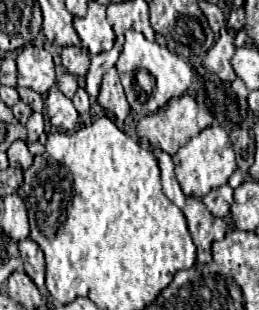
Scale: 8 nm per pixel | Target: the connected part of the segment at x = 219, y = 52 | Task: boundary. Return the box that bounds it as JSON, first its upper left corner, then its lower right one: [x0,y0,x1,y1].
[204,29,236,81]

